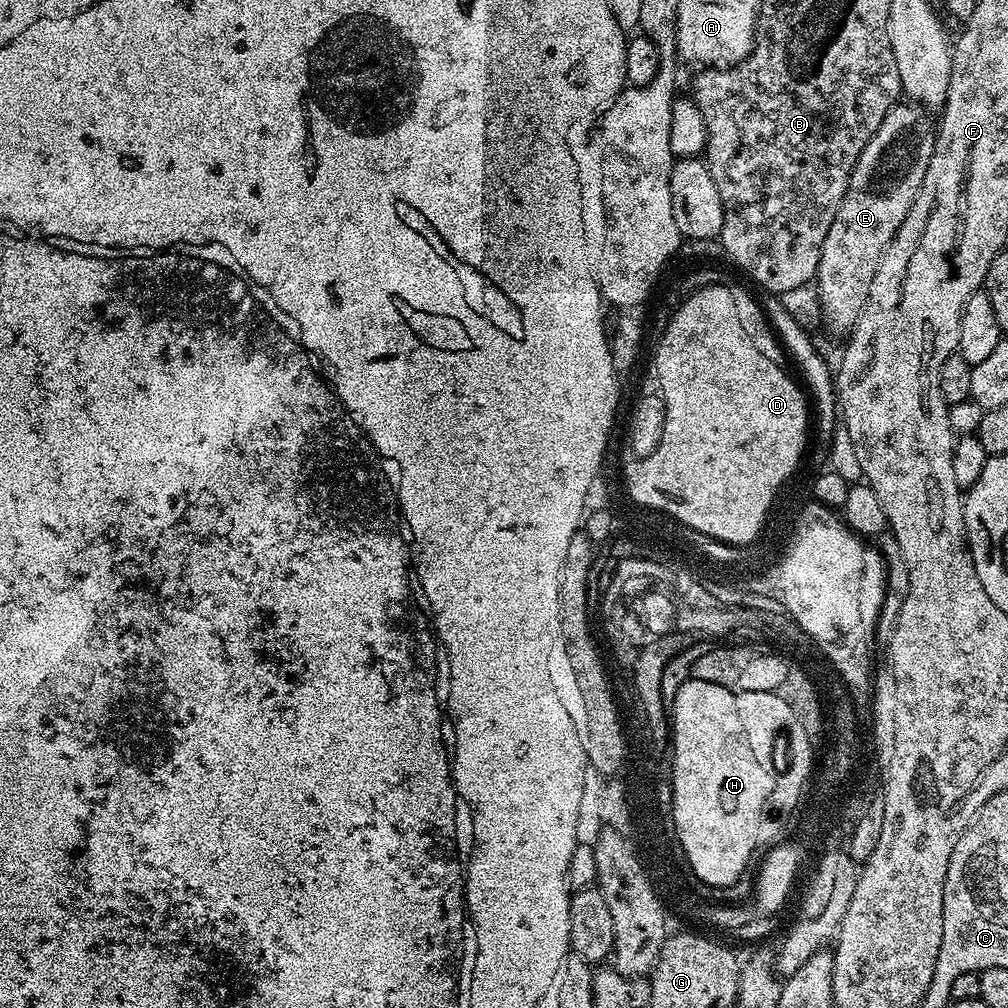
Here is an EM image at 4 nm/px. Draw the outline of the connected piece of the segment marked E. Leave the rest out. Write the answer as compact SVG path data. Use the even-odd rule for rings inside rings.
M898 102L888 111L886 118L882 118L882 126L878 126L874 138L866 142L850 174L842 206L838 206L834 222L830 222L830 234L826 234L826 242L822 242L822 254L814 281L824 324L832 332L847 334L856 325L856 319L862 314L862 306L870 294L870 282L874 282L882 254L902 226L906 214L910 214L910 206L926 178L926 166L930 166L930 158L936 145L934 120L928 116L931 116L929 109L915 102Z

